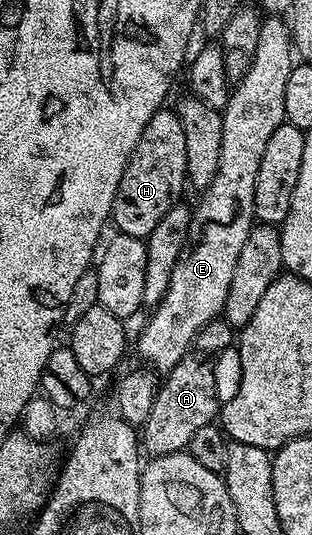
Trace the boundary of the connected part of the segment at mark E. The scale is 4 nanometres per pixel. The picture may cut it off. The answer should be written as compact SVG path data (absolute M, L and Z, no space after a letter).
M270 17L263 22L256 57L252 57L248 73L244 73L239 83L233 84L228 105L222 111L220 165L216 177L201 192L198 208L193 208L190 240L176 261L176 269L172 269L168 293L153 308L151 315L154 316L143 325L138 335L138 355L147 359L151 363L147 364L155 372L171 371L186 356L201 327L208 326L222 315L240 249L244 249L244 241L248 241L248 233L256 225L254 198L260 157L264 157L268 137L286 122L284 89L288 86L288 73L296 66L292 31L282 21Z

